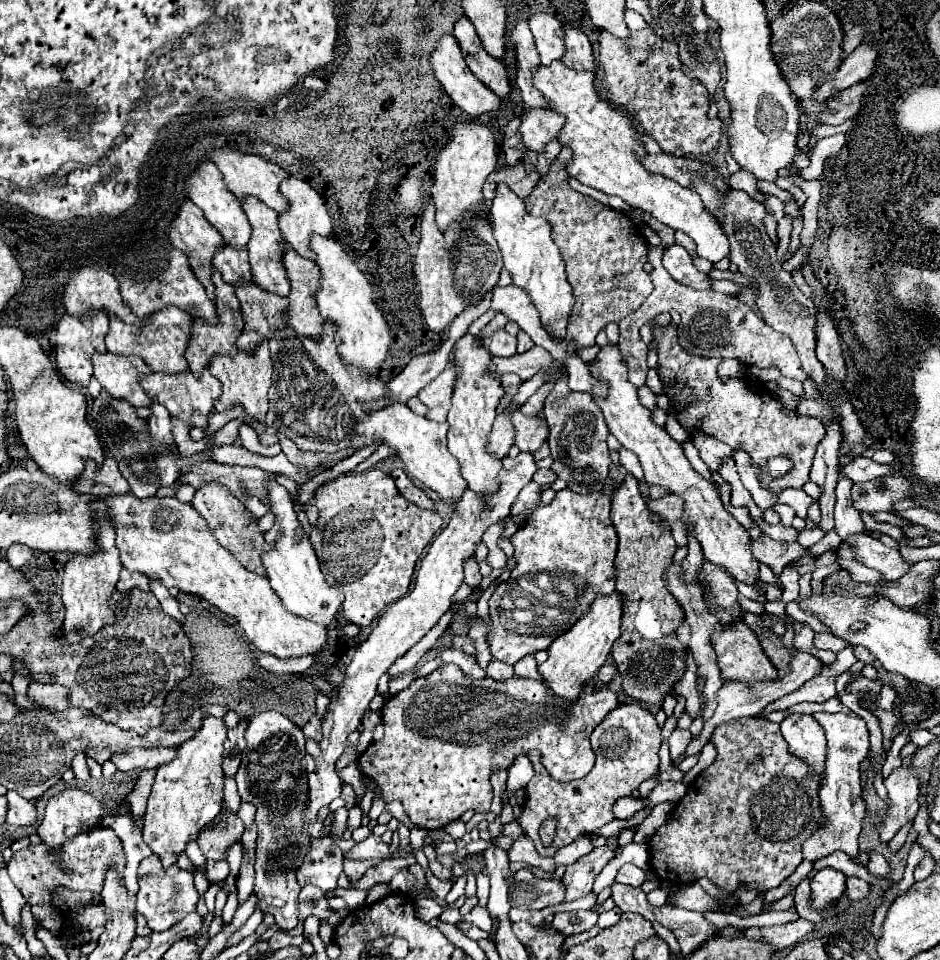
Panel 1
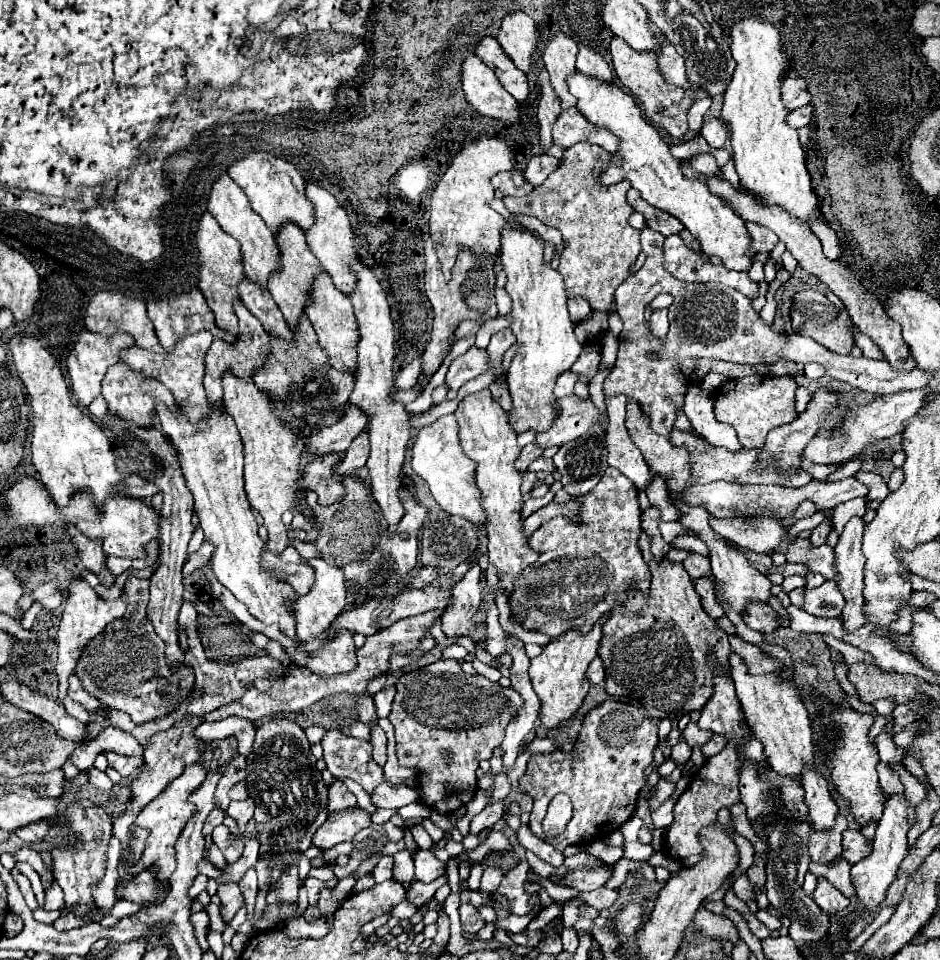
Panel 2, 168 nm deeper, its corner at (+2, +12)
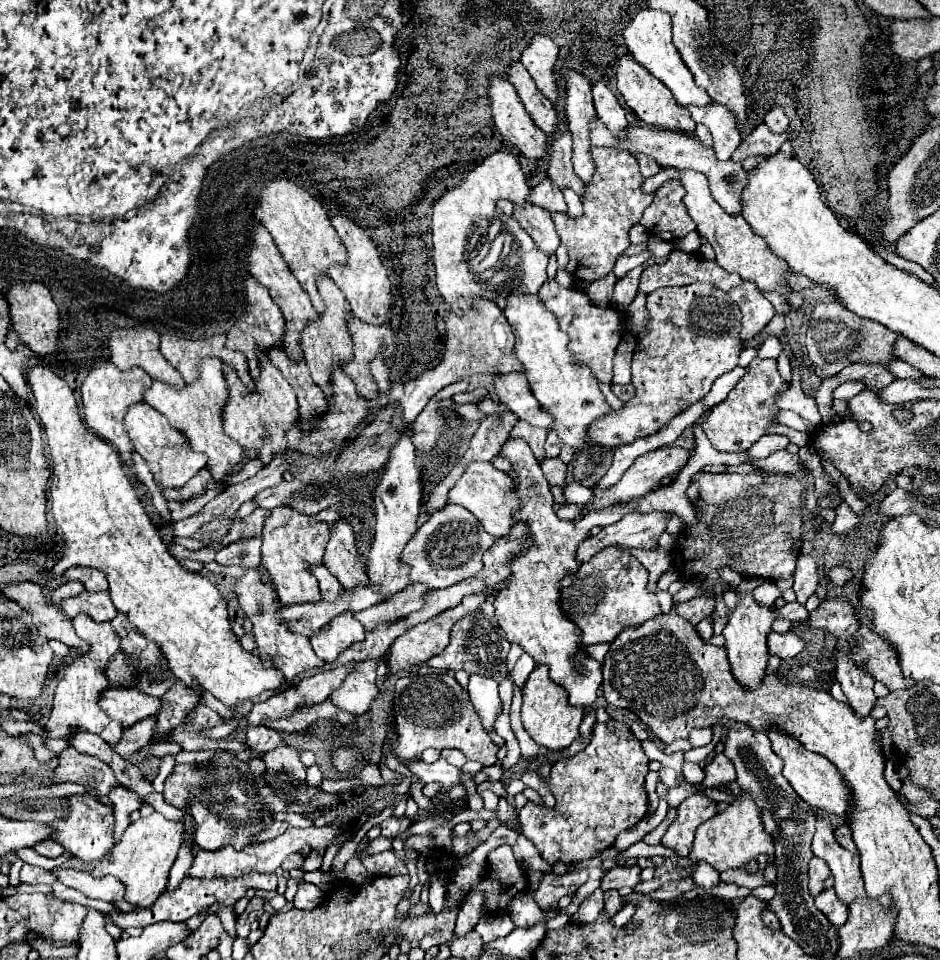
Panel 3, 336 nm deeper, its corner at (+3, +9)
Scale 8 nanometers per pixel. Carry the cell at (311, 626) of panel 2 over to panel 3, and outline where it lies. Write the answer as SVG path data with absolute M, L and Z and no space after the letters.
M342 613L342 615L334 617L330 621L328 629L318 631L310 639L310 645L312 645L314 653L320 659L332 663L350 645L354 645L358 641L364 641L364 637L366 637L364 635L364 627L354 619L354 615L352 613Z

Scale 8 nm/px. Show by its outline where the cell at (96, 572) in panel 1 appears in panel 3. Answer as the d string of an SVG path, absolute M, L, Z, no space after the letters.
M78 615L76 619L72 619L72 623L76 629L76 635L90 645L90 653L78 655L74 659L74 663L70 663L62 671L62 677L58 681L56 695L54 695L54 707L50 711L50 719L44 727L48 731L46 733L48 739L66 739L68 741L76 729L84 729L84 731L98 735L110 723L110 717L106 715L106 711L102 711L98 707L98 699L102 697L102 691L108 689L108 679L104 675L104 669L106 669L108 659L120 649L120 635L112 629L110 621L96 623L88 615Z

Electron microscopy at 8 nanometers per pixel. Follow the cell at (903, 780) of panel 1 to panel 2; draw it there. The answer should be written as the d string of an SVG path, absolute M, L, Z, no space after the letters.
M889 794L887 804L883 806L883 816L877 824L877 832L875 832L875 840L873 840L873 844L875 844L873 854L851 866L851 882L855 886L855 892L863 900L865 910L871 910L883 902L885 890L891 884L891 880L895 878L899 862L907 854L907 832L909 832L907 808L909 808L909 800L905 794Z

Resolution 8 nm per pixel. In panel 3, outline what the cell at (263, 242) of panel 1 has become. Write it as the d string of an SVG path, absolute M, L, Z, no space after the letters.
M320 275L318 277L318 291L322 295L322 299L326 301L326 313L318 315L318 321L310 323L304 333L302 333L302 349L304 349L304 357L306 357L306 365L310 371L310 377L314 379L314 383L318 387L322 387L324 395L328 399L334 397L332 391L332 369L336 367L344 367L346 359L354 359L354 351L352 351L352 339L350 339L350 331L346 327L346 315L350 315L350 303L346 297L342 297L342 291L334 285L334 281L328 275Z

